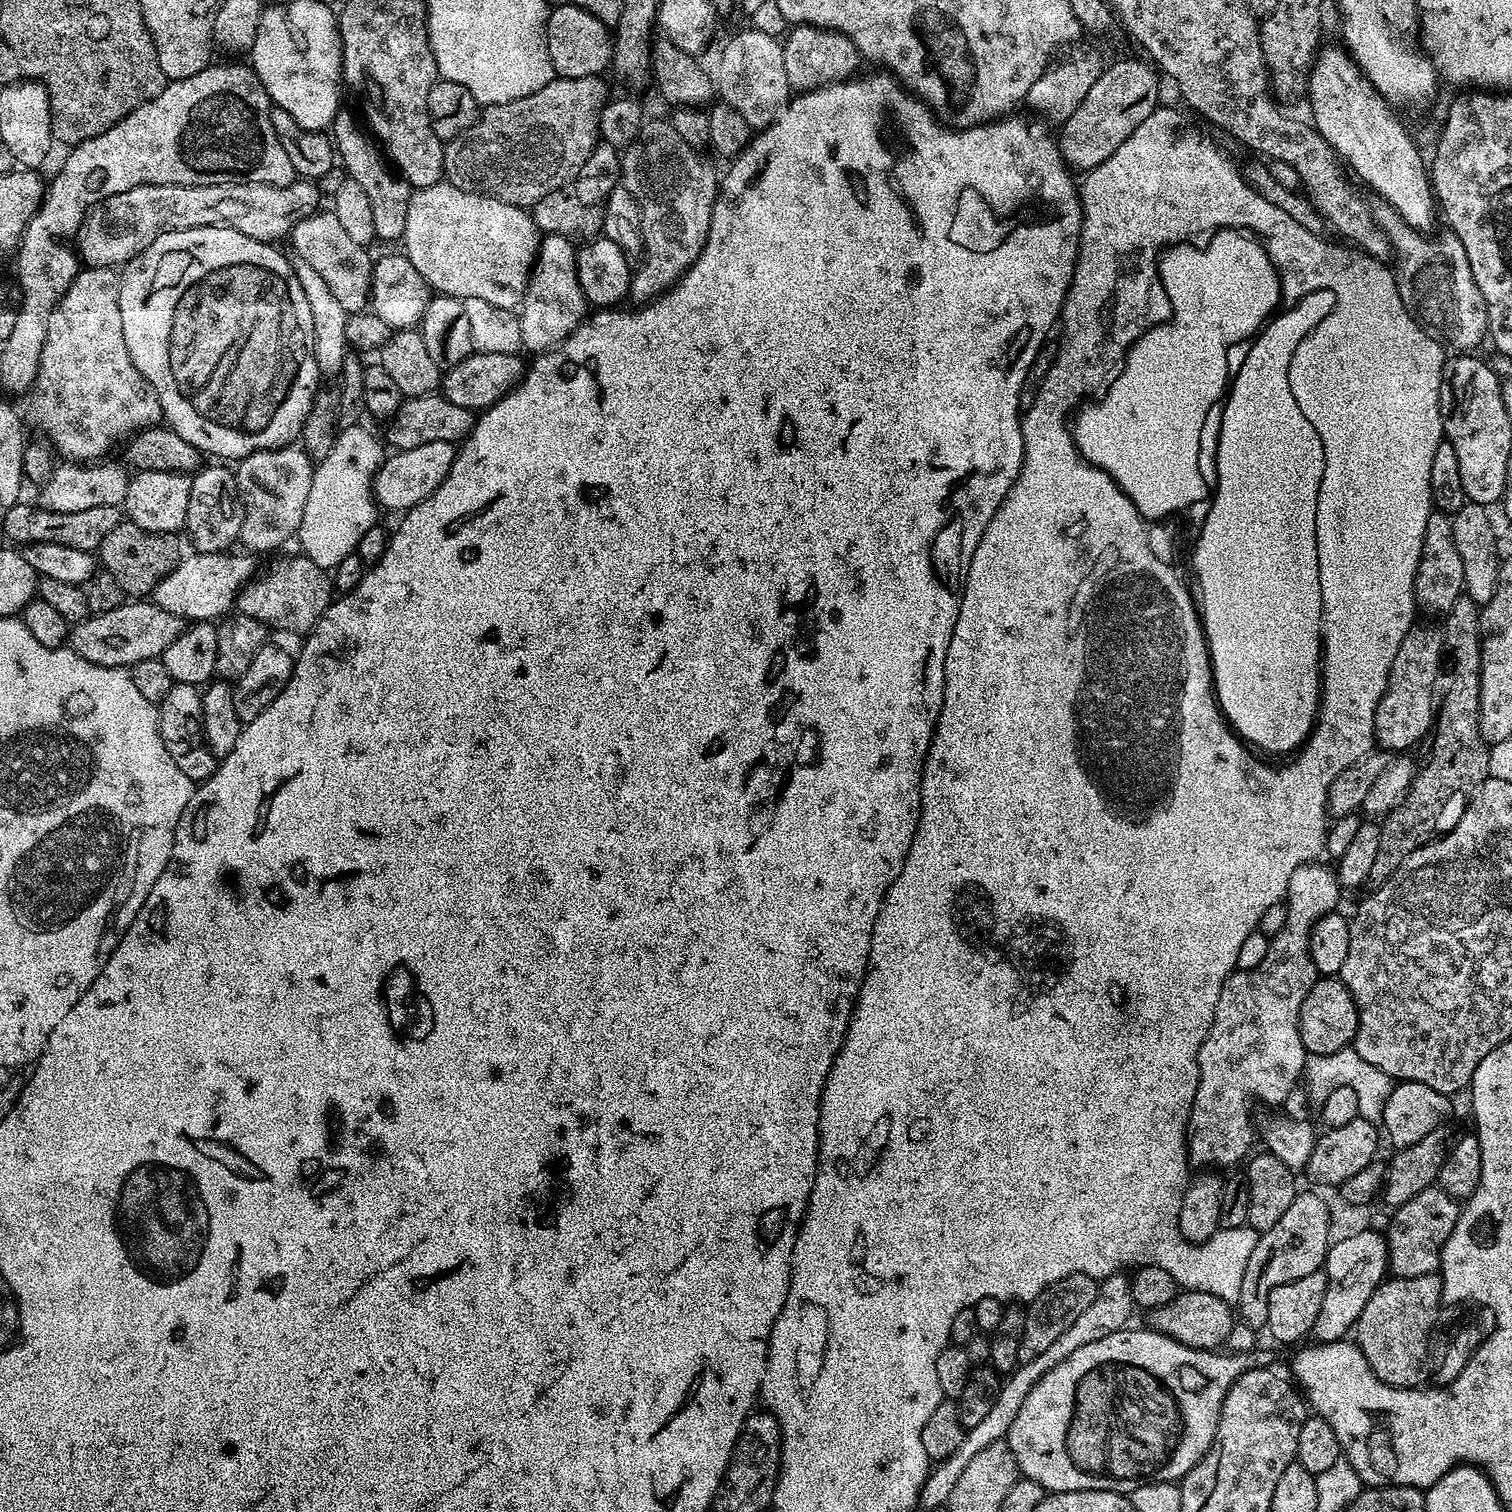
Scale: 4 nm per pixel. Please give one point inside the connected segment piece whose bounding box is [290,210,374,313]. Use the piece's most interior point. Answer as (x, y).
(320, 240)

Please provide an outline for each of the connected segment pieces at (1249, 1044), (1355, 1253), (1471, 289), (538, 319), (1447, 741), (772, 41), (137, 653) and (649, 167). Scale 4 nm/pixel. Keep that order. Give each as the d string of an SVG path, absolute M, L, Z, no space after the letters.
M1309 862L1296 868L1294 874L1290 874L1288 879L1288 894L1286 903L1286 926L1278 933L1277 936L1271 937L1266 950L1266 958L1262 958L1262 962L1258 962L1258 966L1254 966L1254 970L1235 971L1227 980L1224 981L1222 990L1218 994L1218 1007L1214 1010L1214 1022L1210 1026L1210 1030L1206 1034L1206 1038L1202 1042L1202 1046L1198 1050L1198 1066L1200 1067L1200 1077L1198 1078L1198 1090L1194 1094L1194 1102L1192 1109L1188 1115L1188 1134L1186 1137L1186 1147L1188 1150L1189 1165L1200 1167L1200 1170L1220 1170L1216 1168L1228 1168L1231 1164L1236 1164L1240 1159L1243 1161L1245 1157L1253 1151L1252 1148L1252 1100L1261 1100L1264 1104L1280 1104L1292 1091L1301 1083L1306 1053L1304 1043L1300 1037L1300 1011L1302 1010L1302 1002L1306 998L1306 994L1310 994L1310 990L1314 986L1314 982L1318 979L1318 973L1314 962L1310 956L1310 930L1314 926L1314 922L1318 922L1318 918L1322 918L1328 912L1337 911L1342 895L1342 889L1336 880L1336 873L1331 867L1328 868L1321 862Z
M1371 1228L1343 1242L1329 1245L1322 1269L1327 1274L1325 1301L1311 1330L1317 1343L1343 1339L1361 1316L1374 1290L1384 1282L1389 1269L1387 1237L1381 1231L1376 1231Z
M1380 202L1374 208L1376 225L1381 228L1388 240L1392 244L1394 253L1394 275L1398 294L1406 306L1406 310L1413 316L1428 333L1429 336L1439 340L1441 345L1452 350L1472 350L1480 339L1485 339L1488 331L1488 319L1486 318L1486 302L1470 274L1470 266L1466 258L1466 250L1462 250L1462 242L1450 230L1444 230L1441 236L1436 236L1431 240L1431 235L1417 232L1415 228L1405 224L1403 218L1394 211L1389 204Z
M545 235L541 239L524 299L518 305L525 353L539 354L563 344L586 318L586 301L576 273L576 249L577 245L565 236Z
M1461 594L1459 598L1454 602L1454 606L1450 606L1450 610L1443 613L1442 620L1444 620L1444 628L1442 627L1442 639L1444 641L1444 655L1442 657L1443 663L1446 665L1446 671L1443 673L1442 680L1442 696L1444 692L1444 701L1439 701L1438 704L1438 715L1434 720L1434 735L1431 737L1432 749L1428 752L1428 761L1424 764L1424 769L1417 771L1412 777L1412 785L1408 787L1408 792L1404 796L1404 801L1402 801L1395 810L1388 813L1387 816L1383 817L1380 827L1380 837L1378 838L1378 854L1374 857L1374 866L1370 869L1370 874L1368 875L1367 883L1372 886L1379 886L1385 884L1389 877L1394 874L1394 870L1398 866L1402 865L1402 860L1406 858L1407 855L1412 854L1414 851L1418 850L1424 844L1428 844L1432 841L1436 841L1441 836L1447 835L1448 832L1454 830L1455 824L1458 823L1459 819L1462 818L1463 810L1466 804L1473 797L1473 793L1479 787L1485 779L1489 777L1488 775L1488 753L1490 751L1490 745L1485 742L1480 733L1480 727L1478 726L1478 710L1480 709L1480 610L1481 605L1474 603L1469 596Z
M745 28L745 32L725 42L720 52L720 69L715 69L714 76L723 103L734 106L753 130L759 130L768 127L780 115L780 109L790 99L790 89L782 66L783 43L770 34L762 34L757 28Z
M126 602L118 610L92 614L81 624L71 625L70 647L86 662L107 668L127 669L146 658L159 658L182 631L179 616L157 607L154 602Z
M671 119L652 120L640 125L638 138L629 148L623 149L620 161L620 180L626 190L638 202L640 207L640 233L644 250L643 259L632 273L632 285L628 287L629 297L637 305L643 306L664 295L694 263L698 254L702 254L702 246L706 246L706 234L710 234L710 218L714 210L714 202L718 191L718 172L707 160L701 149L690 146L678 130L674 130Z

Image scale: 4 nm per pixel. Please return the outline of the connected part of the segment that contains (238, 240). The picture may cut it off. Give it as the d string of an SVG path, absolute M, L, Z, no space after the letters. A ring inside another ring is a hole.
M191 228L167 232L123 265L120 276L118 306L122 310L122 334L126 337L126 350L134 366L138 366L142 378L146 378L154 394L158 394L160 411L167 427L186 438L186 442L190 442L190 446L202 454L208 455L209 452L212 456L221 456L224 462L239 462L252 452L291 445L304 429L306 414L310 414L316 393L322 388L318 362L314 362L314 322L311 321L310 305L306 302L306 294L302 294L302 282L298 282L293 263L288 262L276 248L279 247L246 234L238 234L238 230L233 228Z

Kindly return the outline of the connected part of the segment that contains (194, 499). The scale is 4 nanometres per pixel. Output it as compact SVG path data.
M208 466L201 467L200 471L195 473L191 477L192 485L190 486L190 506L186 510L186 522L184 523L184 528L188 536L192 539L192 548L197 552L228 552L231 549L231 544L234 545L239 541L240 531L242 530L242 518L244 517L244 503L240 501L240 491L236 485L236 478L233 469L228 466L220 466L224 468L208 468Z

